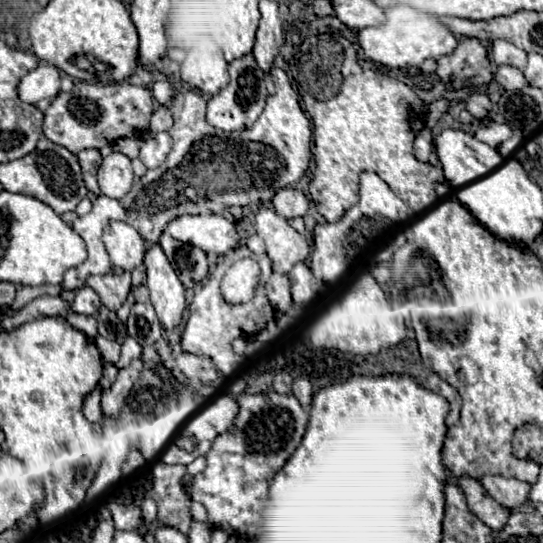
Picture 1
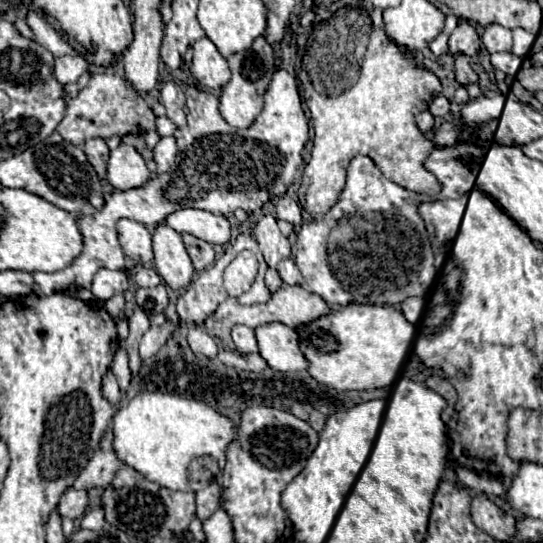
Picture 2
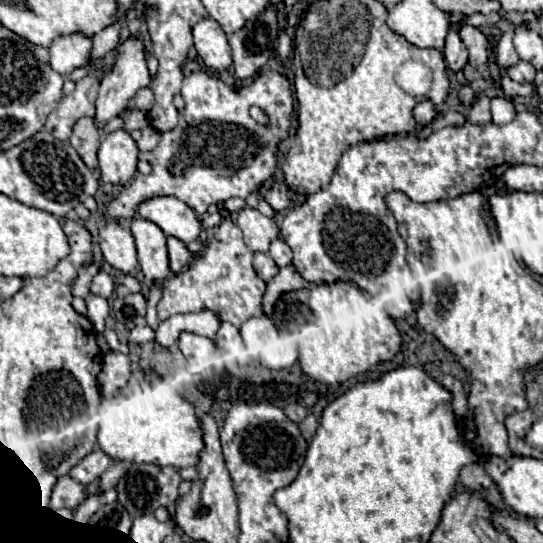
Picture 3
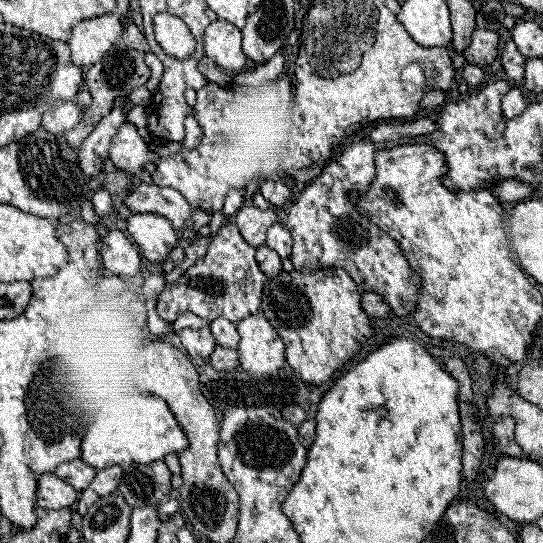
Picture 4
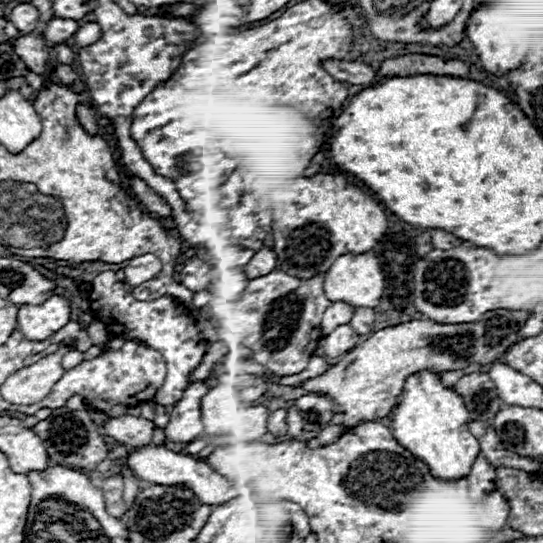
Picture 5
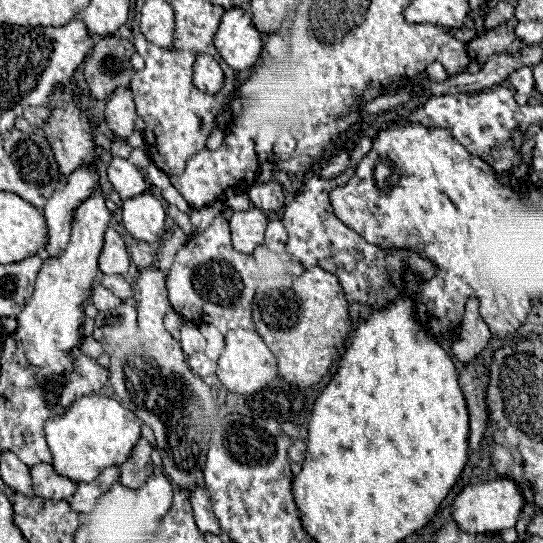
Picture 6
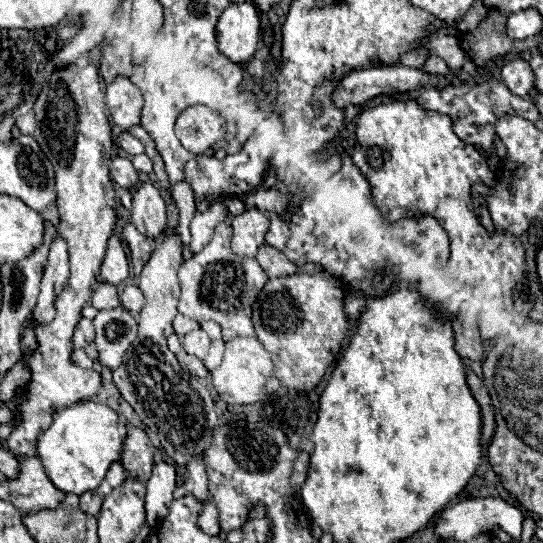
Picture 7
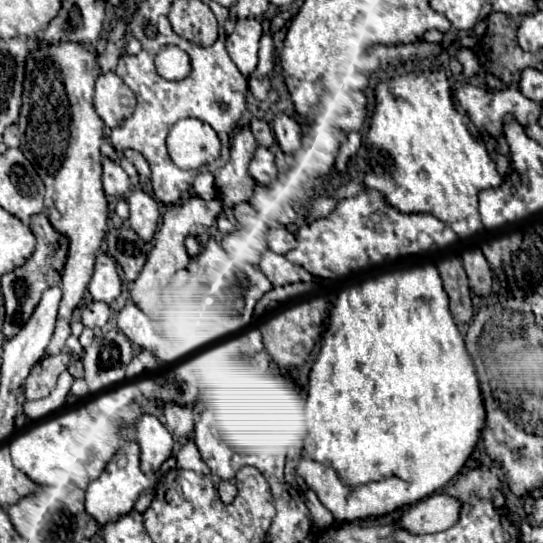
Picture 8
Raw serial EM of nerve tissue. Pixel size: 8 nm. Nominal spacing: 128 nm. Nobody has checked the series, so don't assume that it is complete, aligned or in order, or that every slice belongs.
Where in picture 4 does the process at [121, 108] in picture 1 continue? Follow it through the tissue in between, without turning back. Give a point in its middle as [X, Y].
[68, 115]

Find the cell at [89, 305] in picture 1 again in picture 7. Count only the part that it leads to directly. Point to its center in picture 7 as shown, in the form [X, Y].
[132, 297]

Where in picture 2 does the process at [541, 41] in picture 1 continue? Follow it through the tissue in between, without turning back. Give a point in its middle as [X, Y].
[511, 12]

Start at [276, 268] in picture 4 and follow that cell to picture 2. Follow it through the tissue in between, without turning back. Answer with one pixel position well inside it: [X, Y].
[273, 281]

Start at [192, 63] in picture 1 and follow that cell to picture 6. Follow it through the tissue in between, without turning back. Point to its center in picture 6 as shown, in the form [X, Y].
[238, 42]

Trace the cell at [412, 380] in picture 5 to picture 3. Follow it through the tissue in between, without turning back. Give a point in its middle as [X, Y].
[145, 425]

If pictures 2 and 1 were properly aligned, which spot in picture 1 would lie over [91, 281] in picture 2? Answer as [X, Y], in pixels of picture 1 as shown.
[76, 294]

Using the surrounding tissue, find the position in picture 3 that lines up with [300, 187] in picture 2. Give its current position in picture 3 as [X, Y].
[291, 174]

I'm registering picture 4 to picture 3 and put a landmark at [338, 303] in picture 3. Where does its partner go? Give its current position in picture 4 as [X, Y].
[336, 292]

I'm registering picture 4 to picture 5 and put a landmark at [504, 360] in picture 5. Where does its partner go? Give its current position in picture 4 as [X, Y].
[177, 501]

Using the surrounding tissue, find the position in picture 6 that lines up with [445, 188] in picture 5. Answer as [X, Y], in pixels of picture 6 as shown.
[352, 446]

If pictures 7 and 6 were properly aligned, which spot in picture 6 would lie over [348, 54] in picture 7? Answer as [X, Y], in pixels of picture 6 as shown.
[354, 58]

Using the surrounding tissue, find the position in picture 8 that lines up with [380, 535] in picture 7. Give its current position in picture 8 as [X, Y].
[374, 515]

